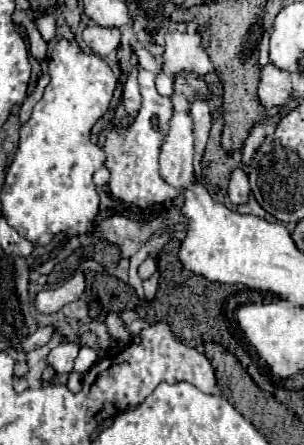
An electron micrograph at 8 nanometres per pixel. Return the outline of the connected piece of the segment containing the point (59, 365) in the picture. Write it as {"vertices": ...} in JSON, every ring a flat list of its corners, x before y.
{"vertices":[[61,342,57,348,53,348,47,356,49,366,55,368,57,374,71,374,73,372,73,362,77,358,79,344,75,342]]}

